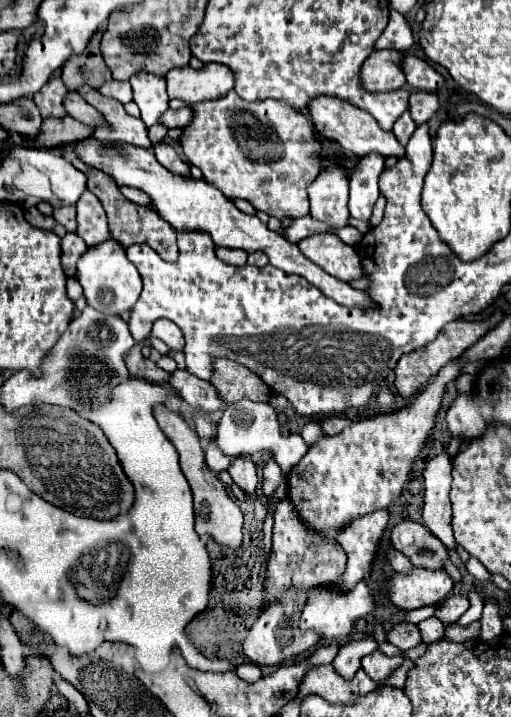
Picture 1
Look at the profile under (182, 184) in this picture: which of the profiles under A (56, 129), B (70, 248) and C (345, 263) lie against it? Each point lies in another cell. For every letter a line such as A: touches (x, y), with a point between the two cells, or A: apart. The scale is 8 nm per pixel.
A: touches (75, 141)
B: apart
C: touches (320, 266)

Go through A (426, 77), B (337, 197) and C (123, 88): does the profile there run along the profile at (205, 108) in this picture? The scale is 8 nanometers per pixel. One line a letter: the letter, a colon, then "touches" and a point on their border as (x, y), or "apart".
A: apart
B: touches (307, 191)
C: apart

